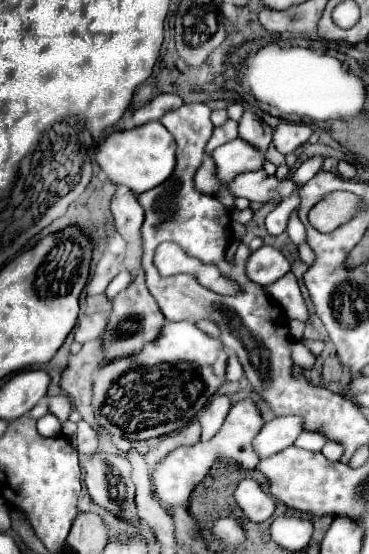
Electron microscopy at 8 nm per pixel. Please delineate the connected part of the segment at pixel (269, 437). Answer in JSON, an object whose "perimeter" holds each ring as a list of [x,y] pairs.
{"perimeter":[[[288,415],[288,417],[276,417],[274,421],[266,423],[258,437],[254,439],[254,449],[260,457],[274,455],[286,447],[290,447],[296,437],[302,433],[302,417]]]}

